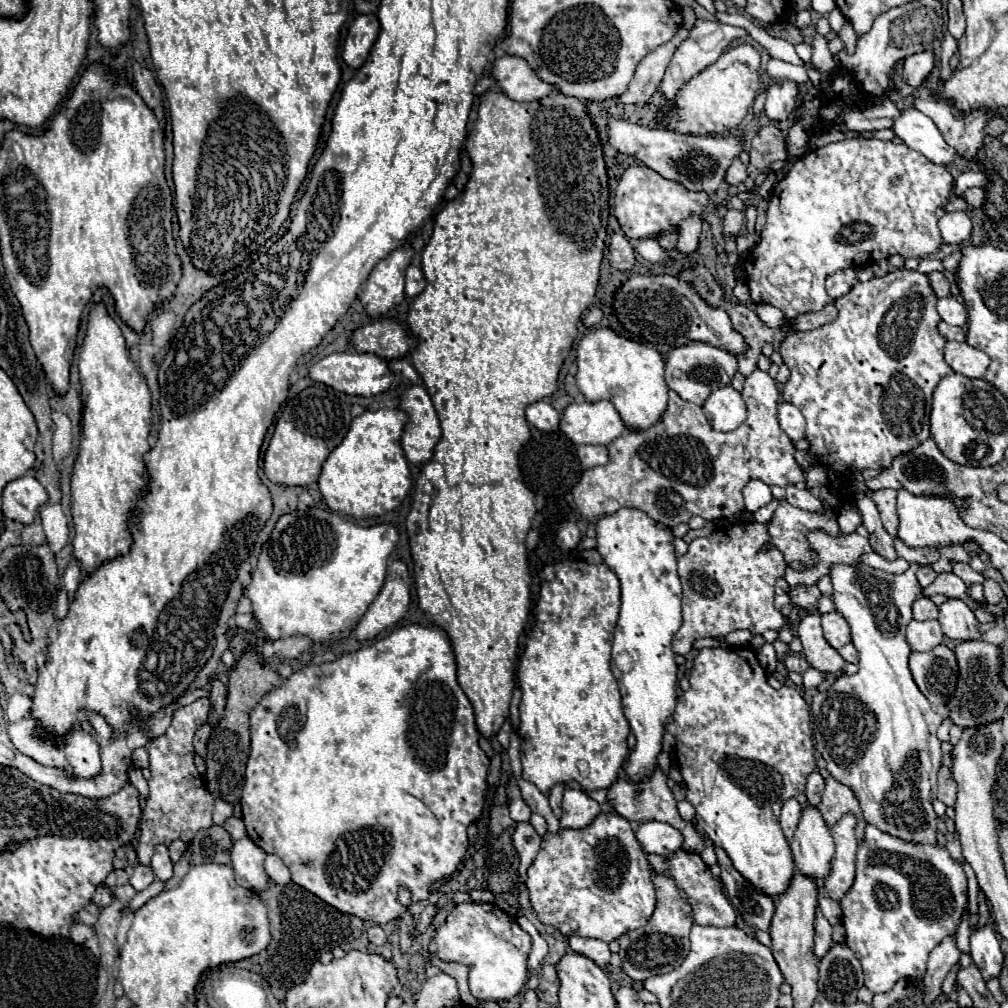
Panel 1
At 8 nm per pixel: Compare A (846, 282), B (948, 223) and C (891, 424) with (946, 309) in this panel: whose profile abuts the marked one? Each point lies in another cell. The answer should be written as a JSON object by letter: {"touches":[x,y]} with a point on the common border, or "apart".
{"A":"apart","B":"apart","C":{"touches":[937,310]}}

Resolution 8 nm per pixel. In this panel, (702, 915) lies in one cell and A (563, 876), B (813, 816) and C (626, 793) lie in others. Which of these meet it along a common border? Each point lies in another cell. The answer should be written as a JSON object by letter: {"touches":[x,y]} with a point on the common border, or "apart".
{"A":{"touches":[648,863]},"B":"apart","C":{"touches":[690,851]}}

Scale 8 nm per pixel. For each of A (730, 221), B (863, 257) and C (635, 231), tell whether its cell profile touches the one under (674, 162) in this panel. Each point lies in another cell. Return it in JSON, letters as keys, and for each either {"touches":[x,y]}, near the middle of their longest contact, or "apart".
{"A":"apart","B":"apart","C":{"touches":[671,180]}}

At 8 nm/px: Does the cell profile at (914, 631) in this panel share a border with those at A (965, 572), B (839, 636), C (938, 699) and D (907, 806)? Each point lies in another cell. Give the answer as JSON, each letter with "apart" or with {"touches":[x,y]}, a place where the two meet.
{"A":"apart","B":"apart","C":{"touches":[930,649]},"D":{"touches":[905,636]}}

